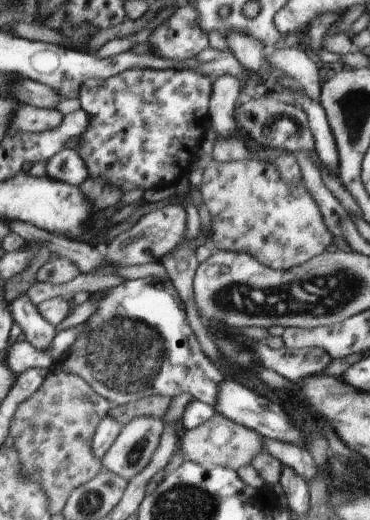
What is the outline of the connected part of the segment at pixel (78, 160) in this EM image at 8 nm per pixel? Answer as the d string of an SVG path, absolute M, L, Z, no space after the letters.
M63 147L46 161L47 176L70 185L88 186L89 174L85 161L71 147Z

